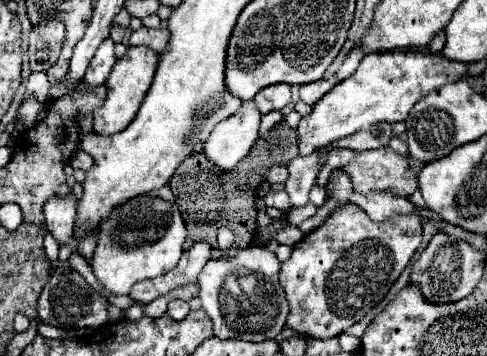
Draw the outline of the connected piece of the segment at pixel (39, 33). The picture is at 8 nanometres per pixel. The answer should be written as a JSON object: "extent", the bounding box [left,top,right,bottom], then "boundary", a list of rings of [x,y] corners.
{"extent":[29,20,65,70],"boundary":[[[51,20],[33,26],[29,34],[29,64],[31,70],[49,70],[63,48],[65,24],[61,20]]]}

